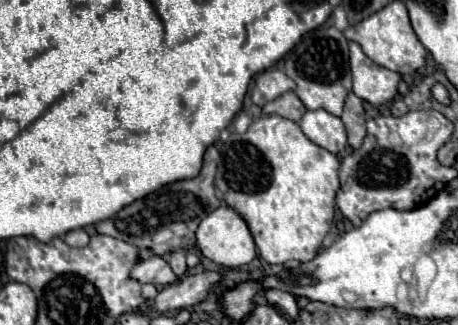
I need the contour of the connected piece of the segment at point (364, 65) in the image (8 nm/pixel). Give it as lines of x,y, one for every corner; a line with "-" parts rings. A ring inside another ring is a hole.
350,42
350,68
354,82
352,92
358,98
380,106
398,92
398,82
402,80
400,74
372,62
356,42

